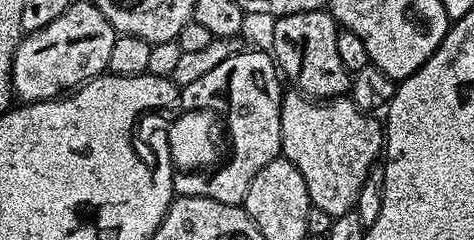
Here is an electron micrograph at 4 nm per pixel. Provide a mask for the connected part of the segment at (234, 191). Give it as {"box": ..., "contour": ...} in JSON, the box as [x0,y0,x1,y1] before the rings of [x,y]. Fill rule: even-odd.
{"box":[174,50,284,205],"contour":[[[239,50],[233,56],[224,58],[220,66],[208,70],[208,74],[181,89],[180,104],[183,109],[210,109],[215,114],[226,115],[224,128],[230,131],[230,161],[223,168],[215,167],[209,174],[183,171],[175,175],[174,190],[178,196],[207,196],[216,202],[236,205],[245,201],[252,178],[256,178],[268,162],[279,159],[282,150],[280,106],[284,87],[281,83],[280,69],[269,51]]]}

